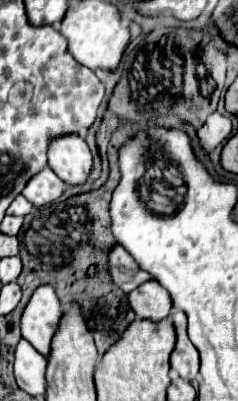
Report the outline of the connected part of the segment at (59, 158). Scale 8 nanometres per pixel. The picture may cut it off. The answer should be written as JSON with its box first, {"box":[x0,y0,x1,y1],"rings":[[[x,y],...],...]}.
{"box":[49,135,93,185],"rings":[[[79,135],[55,139],[49,147],[49,167],[67,185],[83,185],[93,169],[91,151]]]}

